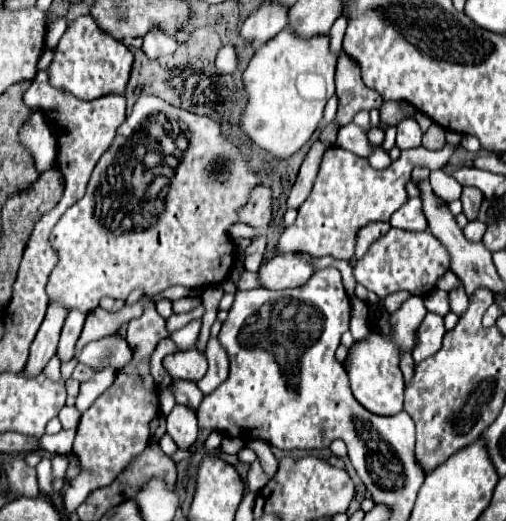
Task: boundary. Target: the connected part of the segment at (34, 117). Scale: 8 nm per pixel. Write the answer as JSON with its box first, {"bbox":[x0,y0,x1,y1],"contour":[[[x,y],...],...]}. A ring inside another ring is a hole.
{"bbox":[19,111,57,173],"contour":[[[33,111],[29,119],[21,125],[19,145],[31,153],[39,173],[55,167],[57,141],[55,141],[55,133],[47,123],[47,117],[41,111]]]}

